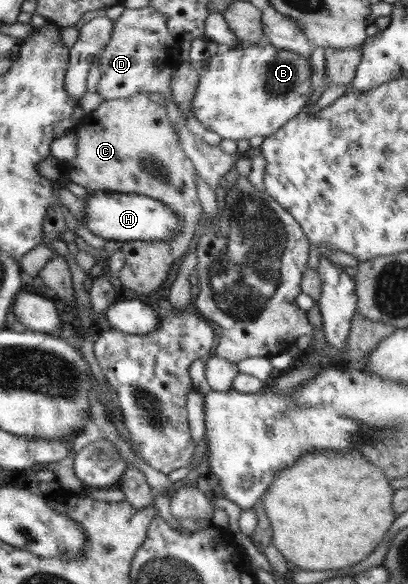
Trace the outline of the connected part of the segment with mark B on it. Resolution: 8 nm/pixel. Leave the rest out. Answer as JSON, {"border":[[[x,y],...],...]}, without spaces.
{"border":[[[272,43],[221,49],[209,58],[206,71],[199,76],[191,101],[193,116],[222,139],[268,136],[305,111],[314,90],[311,74],[306,58]]]}

